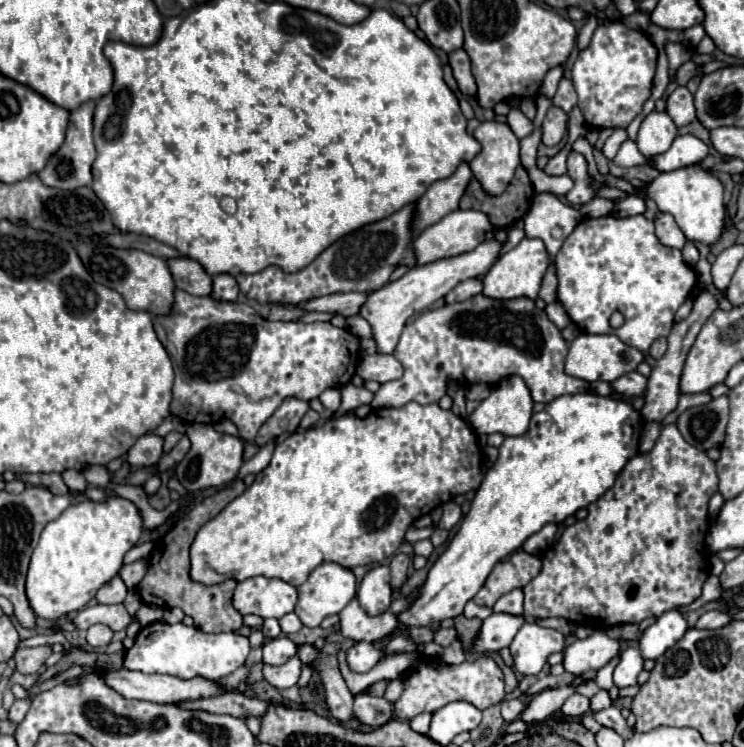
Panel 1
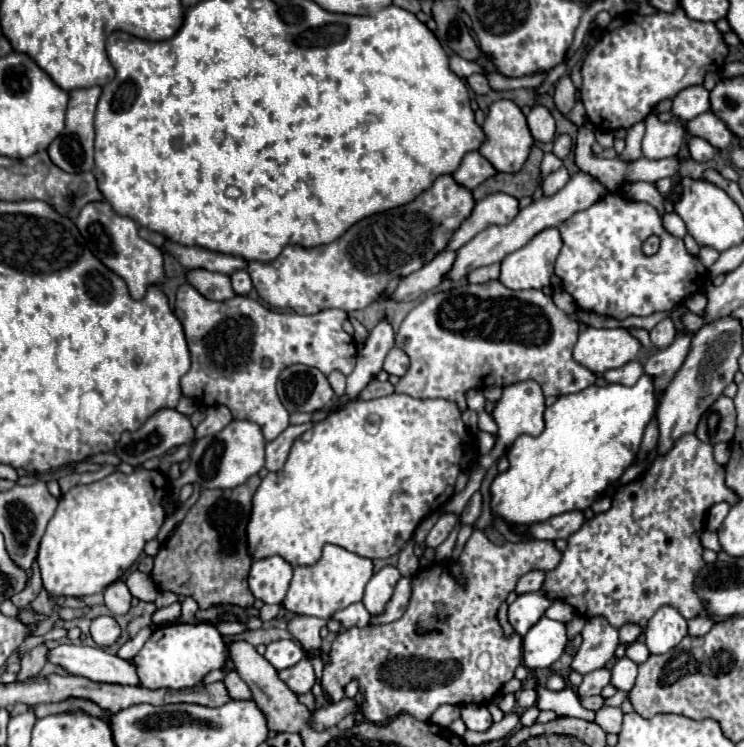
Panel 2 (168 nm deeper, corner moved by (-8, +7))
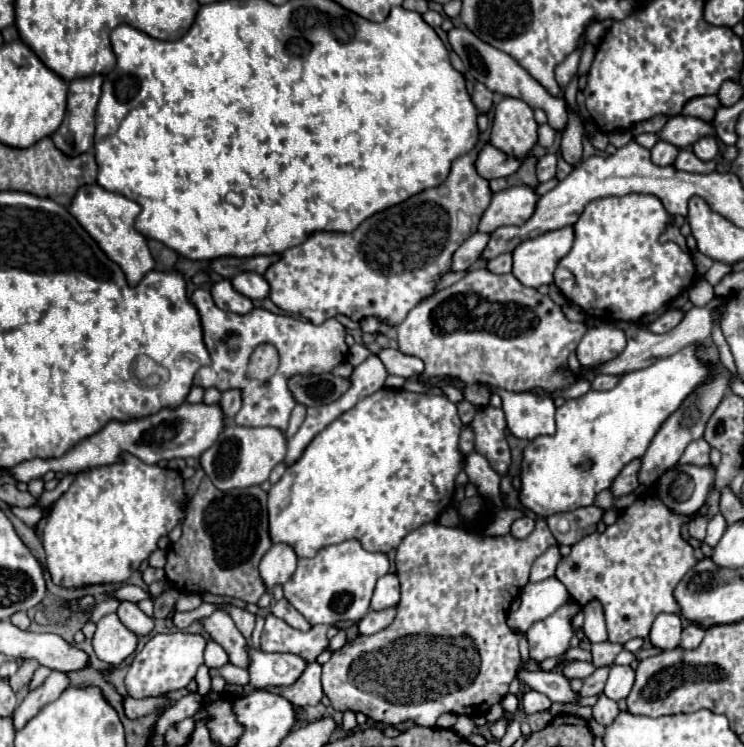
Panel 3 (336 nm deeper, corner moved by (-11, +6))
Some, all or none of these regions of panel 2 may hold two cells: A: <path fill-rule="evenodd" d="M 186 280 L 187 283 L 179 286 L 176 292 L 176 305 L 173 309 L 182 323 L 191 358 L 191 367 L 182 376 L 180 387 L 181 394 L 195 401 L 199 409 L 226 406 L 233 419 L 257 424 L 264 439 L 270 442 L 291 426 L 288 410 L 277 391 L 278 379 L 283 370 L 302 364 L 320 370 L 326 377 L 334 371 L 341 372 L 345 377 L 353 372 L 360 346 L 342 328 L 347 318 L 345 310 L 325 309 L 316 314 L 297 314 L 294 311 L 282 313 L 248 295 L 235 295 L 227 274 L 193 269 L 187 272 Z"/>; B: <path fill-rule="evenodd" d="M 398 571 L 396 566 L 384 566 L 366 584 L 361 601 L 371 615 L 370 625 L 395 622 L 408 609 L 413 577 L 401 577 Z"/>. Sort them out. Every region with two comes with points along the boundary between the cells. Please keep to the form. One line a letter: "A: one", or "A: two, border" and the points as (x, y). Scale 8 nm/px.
A: two, border (187, 283), (195, 287), (208, 299), (222, 300), (235, 295)
B: two, border (400, 576), (395, 583), (383, 612), (371, 616)

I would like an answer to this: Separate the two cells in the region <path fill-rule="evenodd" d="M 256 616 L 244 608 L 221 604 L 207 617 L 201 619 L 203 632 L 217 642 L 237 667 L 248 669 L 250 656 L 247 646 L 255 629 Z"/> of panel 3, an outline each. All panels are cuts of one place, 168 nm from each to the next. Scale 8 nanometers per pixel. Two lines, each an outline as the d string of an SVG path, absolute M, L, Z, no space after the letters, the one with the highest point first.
M221 604L218 608L225 608L229 611L229 614L233 618L233 622L235 622L237 629L241 632L241 635L245 637L247 642L250 642L251 633L253 633L253 630L255 629L256 616L250 612L247 612L246 609L239 608L234 605Z
M215 608L215 611L201 619L203 632L217 642L229 656L229 661L237 667L248 669L250 656L247 653L249 642L241 635L233 622L233 618L225 608Z

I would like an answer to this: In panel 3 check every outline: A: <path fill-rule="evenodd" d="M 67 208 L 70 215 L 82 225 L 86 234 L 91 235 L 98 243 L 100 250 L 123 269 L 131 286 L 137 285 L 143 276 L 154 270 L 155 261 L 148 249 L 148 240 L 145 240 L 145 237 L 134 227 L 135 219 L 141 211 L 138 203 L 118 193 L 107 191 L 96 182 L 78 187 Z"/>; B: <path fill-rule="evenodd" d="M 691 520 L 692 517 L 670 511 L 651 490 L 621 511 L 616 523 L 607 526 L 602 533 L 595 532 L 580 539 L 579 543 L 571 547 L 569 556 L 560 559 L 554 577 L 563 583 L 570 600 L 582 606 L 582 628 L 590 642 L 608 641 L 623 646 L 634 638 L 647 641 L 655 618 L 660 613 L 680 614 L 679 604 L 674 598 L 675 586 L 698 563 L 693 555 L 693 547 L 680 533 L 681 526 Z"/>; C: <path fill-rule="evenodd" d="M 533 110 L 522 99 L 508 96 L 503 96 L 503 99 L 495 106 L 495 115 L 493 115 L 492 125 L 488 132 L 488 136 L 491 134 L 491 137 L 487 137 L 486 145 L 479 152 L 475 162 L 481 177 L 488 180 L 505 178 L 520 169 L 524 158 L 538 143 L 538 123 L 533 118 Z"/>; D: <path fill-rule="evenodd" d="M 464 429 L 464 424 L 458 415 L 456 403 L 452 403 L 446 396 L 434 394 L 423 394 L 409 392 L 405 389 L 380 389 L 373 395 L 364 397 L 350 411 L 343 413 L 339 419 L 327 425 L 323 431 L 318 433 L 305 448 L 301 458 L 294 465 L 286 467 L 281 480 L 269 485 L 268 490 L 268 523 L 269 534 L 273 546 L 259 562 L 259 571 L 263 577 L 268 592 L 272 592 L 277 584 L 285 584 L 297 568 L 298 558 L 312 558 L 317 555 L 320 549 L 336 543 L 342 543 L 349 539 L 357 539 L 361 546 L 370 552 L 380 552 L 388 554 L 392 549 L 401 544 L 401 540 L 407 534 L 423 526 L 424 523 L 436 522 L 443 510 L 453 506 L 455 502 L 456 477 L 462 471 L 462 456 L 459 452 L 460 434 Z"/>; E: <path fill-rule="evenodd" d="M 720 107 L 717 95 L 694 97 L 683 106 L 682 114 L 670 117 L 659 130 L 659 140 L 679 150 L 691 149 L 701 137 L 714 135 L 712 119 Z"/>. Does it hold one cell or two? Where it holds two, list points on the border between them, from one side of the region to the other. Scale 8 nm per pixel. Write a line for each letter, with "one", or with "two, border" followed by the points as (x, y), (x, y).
A: one
B: two, border (582, 606), (593, 598), (600, 603), (603, 609), (607, 640)
C: two, border (487, 142), (508, 154), (523, 158)
D: two, border (273, 543), (286, 542), (298, 557)
E: two, border (682, 114), (695, 116), (711, 123)

